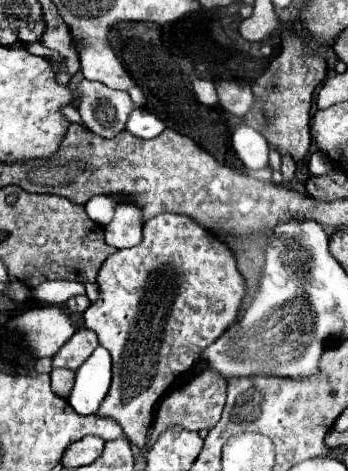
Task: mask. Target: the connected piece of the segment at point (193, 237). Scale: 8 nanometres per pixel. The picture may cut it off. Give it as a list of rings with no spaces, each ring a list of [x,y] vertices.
[[[158,214],[158,216],[150,218],[144,224],[144,240],[138,246],[134,246],[130,250],[116,250],[102,264],[96,282],[100,286],[100,298],[94,304],[90,304],[90,308],[84,312],[84,326],[94,330],[98,340],[100,340],[100,344],[106,346],[110,350],[110,354],[112,354],[112,386],[110,386],[106,398],[102,400],[102,404],[100,404],[100,408],[98,408],[98,412],[94,416],[116,420],[124,428],[124,434],[128,436],[128,440],[132,444],[136,444],[138,448],[142,448],[146,444],[146,434],[148,434],[148,428],[150,428],[150,422],[152,422],[152,408],[154,408],[154,404],[160,400],[160,396],[166,392],[166,388],[174,382],[174,378],[178,374],[186,372],[194,364],[194,360],[198,358],[198,352],[202,352],[202,348],[212,344],[236,320],[240,302],[242,302],[244,292],[246,292],[244,278],[240,276],[240,272],[236,268],[236,260],[234,260],[232,252],[228,250],[228,246],[222,244],[212,232],[208,232],[206,228],[202,228],[200,224],[196,224],[188,216],[182,216],[182,214]]]

